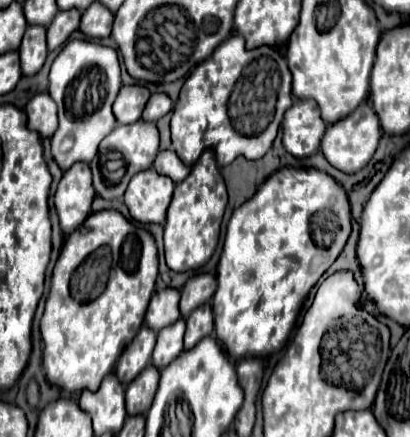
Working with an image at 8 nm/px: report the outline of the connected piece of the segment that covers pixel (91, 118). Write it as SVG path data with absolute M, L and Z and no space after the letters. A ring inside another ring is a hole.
M71 39L63 45L63 49L55 57L55 61L51 65L51 73L49 73L49 95L53 97L53 101L59 107L59 127L57 127L55 135L51 137L51 151L53 151L53 159L57 161L57 165L63 171L69 169L77 161L91 163L93 157L97 155L99 143L117 127L117 119L113 117L111 105L113 105L119 89L121 89L121 69L119 69L119 59L117 59L115 49L103 47L103 45L97 45L91 41L79 41L79 39ZM65 141L71 141L69 149L63 149Z

